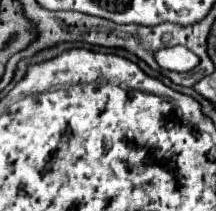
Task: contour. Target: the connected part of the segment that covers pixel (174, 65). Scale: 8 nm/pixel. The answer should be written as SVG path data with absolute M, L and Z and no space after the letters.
M184 46L160 49L155 53L155 60L162 70L174 70L174 72L188 72L198 64L198 58Z

